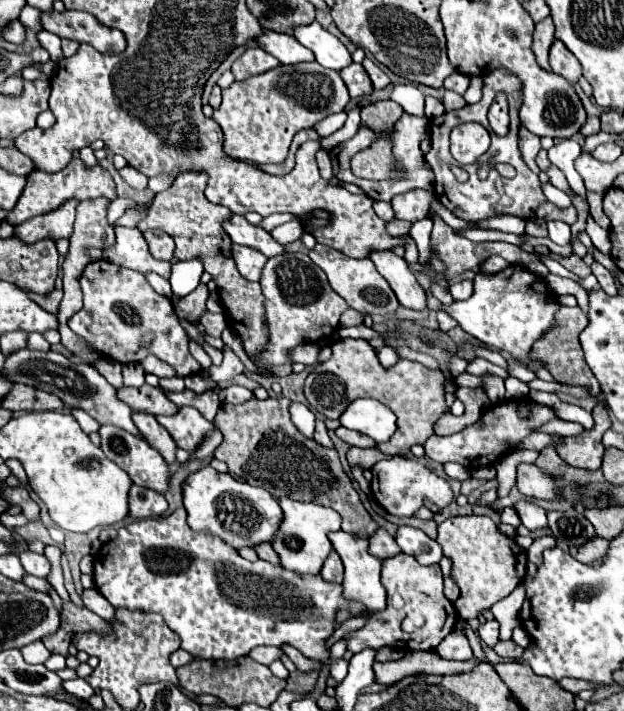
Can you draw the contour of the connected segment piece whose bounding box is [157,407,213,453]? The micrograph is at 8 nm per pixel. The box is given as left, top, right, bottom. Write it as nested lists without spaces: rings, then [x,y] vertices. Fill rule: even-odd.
[[[179,407],[177,415],[173,415],[173,417],[157,415],[157,421],[169,431],[169,435],[173,437],[177,447],[185,449],[189,453],[195,453],[199,449],[199,445],[207,439],[207,435],[213,431],[213,423],[207,421],[193,407]]]

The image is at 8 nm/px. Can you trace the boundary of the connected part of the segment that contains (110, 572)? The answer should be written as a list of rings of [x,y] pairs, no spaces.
[[[177,509],[161,519],[145,519],[133,521],[119,529],[117,539],[105,543],[101,551],[95,555],[95,571],[93,571],[95,587],[103,593],[103,597],[113,607],[125,607],[133,611],[141,611],[145,615],[157,613],[165,619],[167,627],[175,631],[181,639],[181,647],[199,659],[223,659],[233,661],[237,657],[249,655],[253,647],[259,645],[293,645],[305,657],[317,659],[321,663],[329,663],[331,677],[341,683],[347,675],[347,661],[339,659],[335,663],[329,661],[329,651],[325,649],[325,641],[333,633],[335,613],[341,607],[349,607],[351,613],[361,613],[361,605],[347,603],[341,593],[341,585],[333,585],[317,577],[299,575],[287,571],[285,567],[269,565],[267,561],[245,561],[235,549],[229,549],[221,539],[209,537],[205,533],[193,533],[187,525],[187,511]]]

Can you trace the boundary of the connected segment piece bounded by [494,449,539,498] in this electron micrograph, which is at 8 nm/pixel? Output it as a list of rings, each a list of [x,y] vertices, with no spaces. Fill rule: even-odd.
[[[515,450],[503,455],[495,462],[494,467],[499,482],[498,498],[508,495],[511,488],[516,484],[517,466],[520,463],[533,464],[538,455],[539,452],[533,450]]]

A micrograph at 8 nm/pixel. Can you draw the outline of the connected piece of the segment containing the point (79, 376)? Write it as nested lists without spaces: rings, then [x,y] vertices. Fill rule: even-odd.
[[[25,347],[5,359],[5,367],[1,373],[7,375],[13,383],[25,383],[25,385],[31,385],[41,391],[57,395],[65,403],[65,407],[87,411],[99,425],[115,425],[119,429],[133,433],[135,437],[145,439],[145,435],[139,433],[139,429],[135,427],[135,423],[131,419],[129,405],[125,405],[117,397],[117,389],[113,385],[109,385],[109,381],[105,381],[105,377],[93,365],[73,363],[71,359],[67,359],[55,351],[43,353],[43,351],[33,351],[33,349]]]

